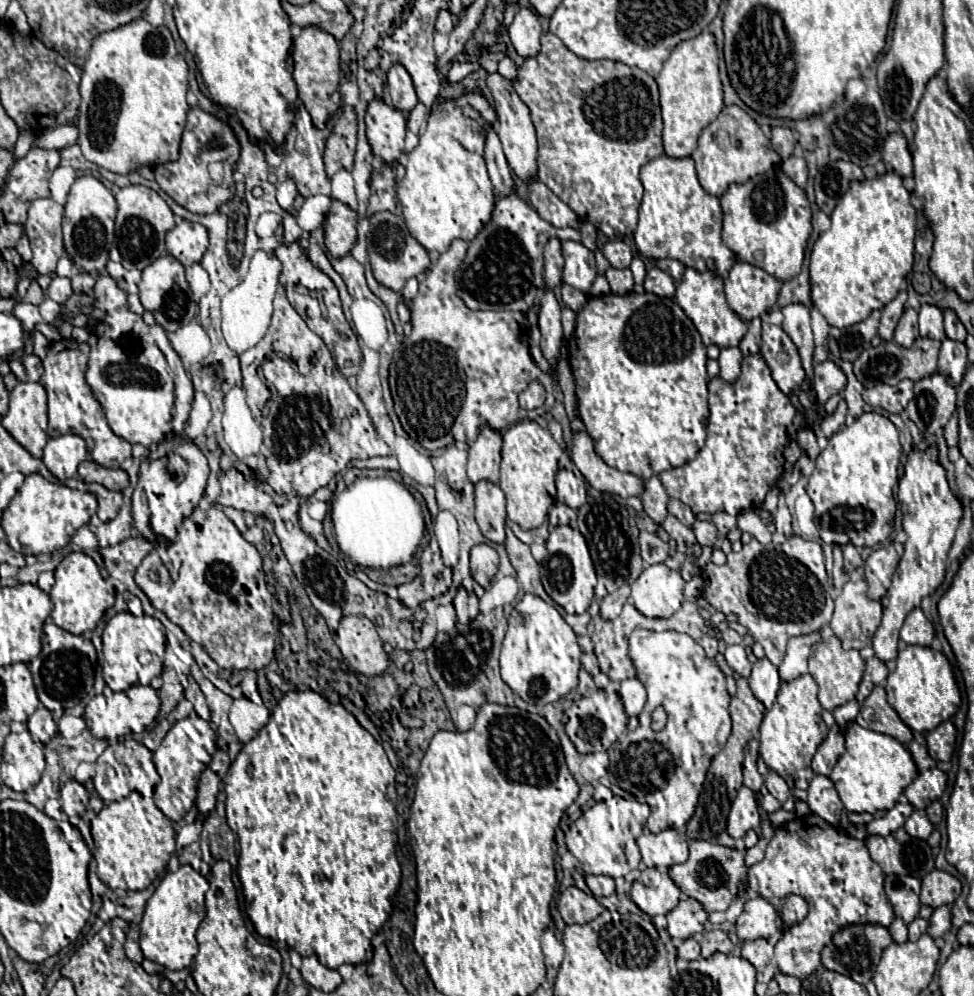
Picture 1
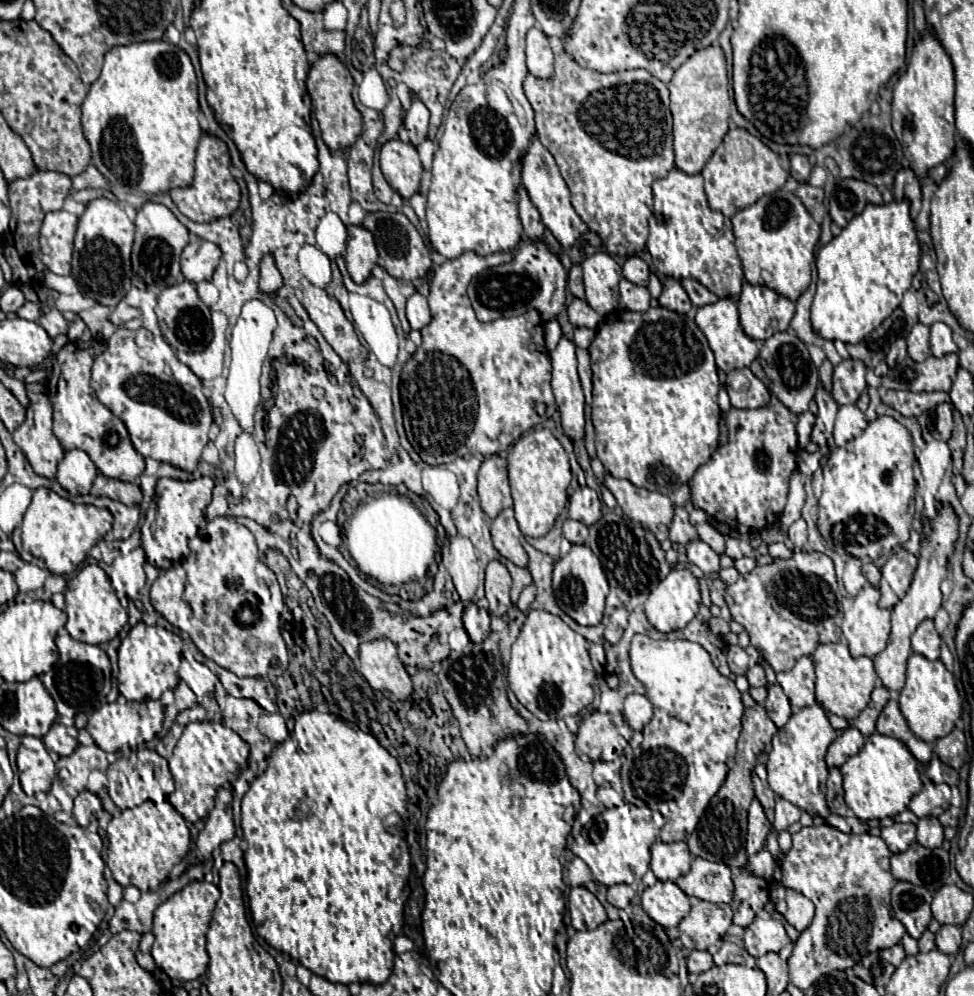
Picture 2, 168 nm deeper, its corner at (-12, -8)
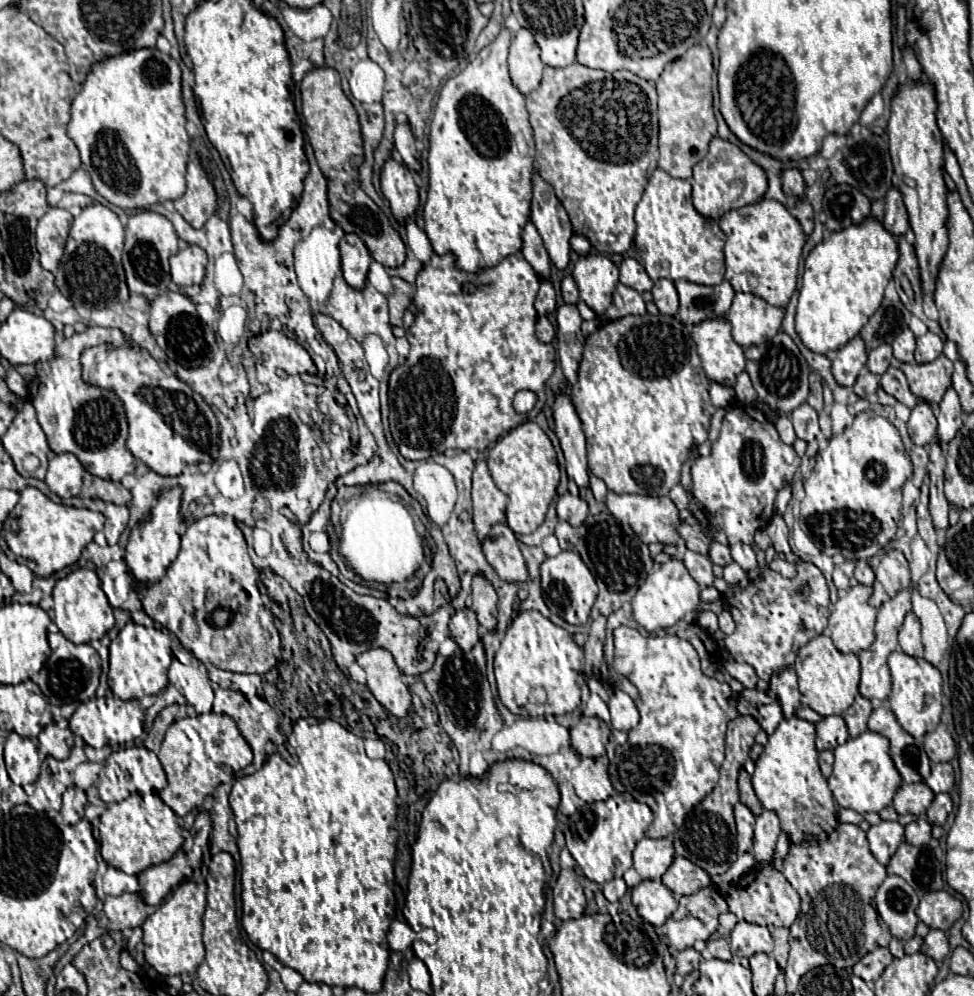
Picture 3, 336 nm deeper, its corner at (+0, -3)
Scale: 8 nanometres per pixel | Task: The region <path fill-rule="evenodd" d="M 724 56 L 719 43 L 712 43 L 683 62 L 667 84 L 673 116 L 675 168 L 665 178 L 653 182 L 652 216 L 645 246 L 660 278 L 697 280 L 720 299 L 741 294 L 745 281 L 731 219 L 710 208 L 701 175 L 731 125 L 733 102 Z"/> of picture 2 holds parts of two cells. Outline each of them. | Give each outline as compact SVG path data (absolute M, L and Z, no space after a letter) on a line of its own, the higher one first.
M712 43L683 62L667 84L669 107L673 116L675 167L688 175L701 174L704 165L729 132L733 102L729 93L727 62L724 56L719 43Z
M674 168L665 178L653 182L653 208L649 219L649 237L645 248L648 250L655 273L660 278L674 278L678 281L693 279L700 282L720 299L739 295L743 287L744 273L735 245L731 219L716 212L708 205L701 174L688 175Z

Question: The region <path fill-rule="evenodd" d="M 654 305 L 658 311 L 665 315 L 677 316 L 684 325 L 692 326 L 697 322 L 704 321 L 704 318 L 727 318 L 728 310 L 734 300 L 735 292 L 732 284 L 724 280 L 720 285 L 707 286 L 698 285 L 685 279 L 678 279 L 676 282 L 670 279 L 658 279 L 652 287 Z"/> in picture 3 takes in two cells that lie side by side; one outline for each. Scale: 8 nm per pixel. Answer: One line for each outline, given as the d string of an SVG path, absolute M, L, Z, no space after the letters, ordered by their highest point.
M658 279L652 287L654 305L658 311L665 315L677 316L679 311L679 296L677 296L676 286L670 279Z
M678 279L674 285L679 296L677 318L684 325L692 326L704 321L704 318L727 318L735 296L732 284L728 281L707 286Z

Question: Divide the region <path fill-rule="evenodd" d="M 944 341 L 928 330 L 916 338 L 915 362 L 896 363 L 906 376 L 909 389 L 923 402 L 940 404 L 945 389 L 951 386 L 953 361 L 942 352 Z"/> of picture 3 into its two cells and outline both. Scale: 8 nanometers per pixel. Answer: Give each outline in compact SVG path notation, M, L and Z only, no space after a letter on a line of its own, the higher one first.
M928 330L916 338L915 362L930 363L943 353L944 341L937 333Z
M944 353L930 363L896 363L906 376L909 389L923 402L940 404L945 389L951 386L953 361Z

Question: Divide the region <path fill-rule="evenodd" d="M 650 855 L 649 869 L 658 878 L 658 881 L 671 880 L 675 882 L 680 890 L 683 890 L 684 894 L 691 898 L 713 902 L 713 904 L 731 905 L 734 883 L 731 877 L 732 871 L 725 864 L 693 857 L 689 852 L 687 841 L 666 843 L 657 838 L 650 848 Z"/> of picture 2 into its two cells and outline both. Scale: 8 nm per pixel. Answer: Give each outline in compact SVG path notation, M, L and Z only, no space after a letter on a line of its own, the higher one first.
M657 838L650 848L650 855L649 869L658 881L675 882L690 871L693 855L687 841L666 843Z
M692 857L690 871L675 880L675 884L688 897L731 905L734 895L731 875L731 869L723 863Z

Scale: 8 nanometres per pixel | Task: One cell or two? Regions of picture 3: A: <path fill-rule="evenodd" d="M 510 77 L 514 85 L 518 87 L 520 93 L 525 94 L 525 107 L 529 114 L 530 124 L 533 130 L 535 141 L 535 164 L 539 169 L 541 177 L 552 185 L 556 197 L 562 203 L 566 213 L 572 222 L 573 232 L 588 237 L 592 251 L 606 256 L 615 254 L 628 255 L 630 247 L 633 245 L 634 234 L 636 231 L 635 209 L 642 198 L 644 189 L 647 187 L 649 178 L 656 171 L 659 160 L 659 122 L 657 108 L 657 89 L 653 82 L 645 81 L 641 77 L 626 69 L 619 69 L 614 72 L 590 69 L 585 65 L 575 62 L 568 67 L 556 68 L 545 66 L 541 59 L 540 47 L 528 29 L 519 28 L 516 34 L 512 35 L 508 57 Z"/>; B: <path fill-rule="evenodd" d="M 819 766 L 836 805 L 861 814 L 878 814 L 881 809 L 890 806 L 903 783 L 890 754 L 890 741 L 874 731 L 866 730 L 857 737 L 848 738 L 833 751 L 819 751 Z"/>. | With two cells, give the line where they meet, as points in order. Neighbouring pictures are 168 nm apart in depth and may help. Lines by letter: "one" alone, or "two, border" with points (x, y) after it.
A: two, border (545, 66), (539, 84), (525, 94)
B: two, border (833, 751), (834, 760), (831, 774), (827, 779)

